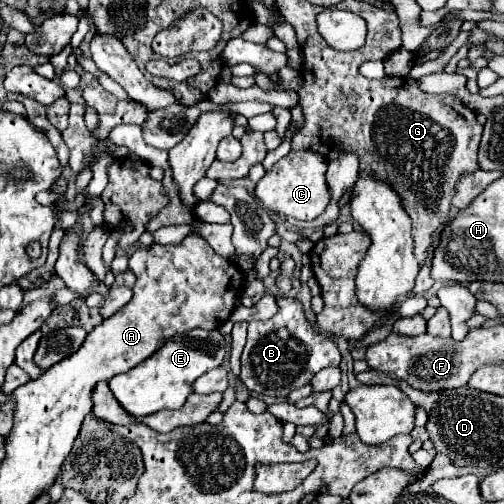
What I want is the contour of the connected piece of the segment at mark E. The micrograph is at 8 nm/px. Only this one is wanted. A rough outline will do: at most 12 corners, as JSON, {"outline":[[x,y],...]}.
{"outline":[[195,328],[113,376],[137,418],[177,410],[221,366],[225,336]]}

